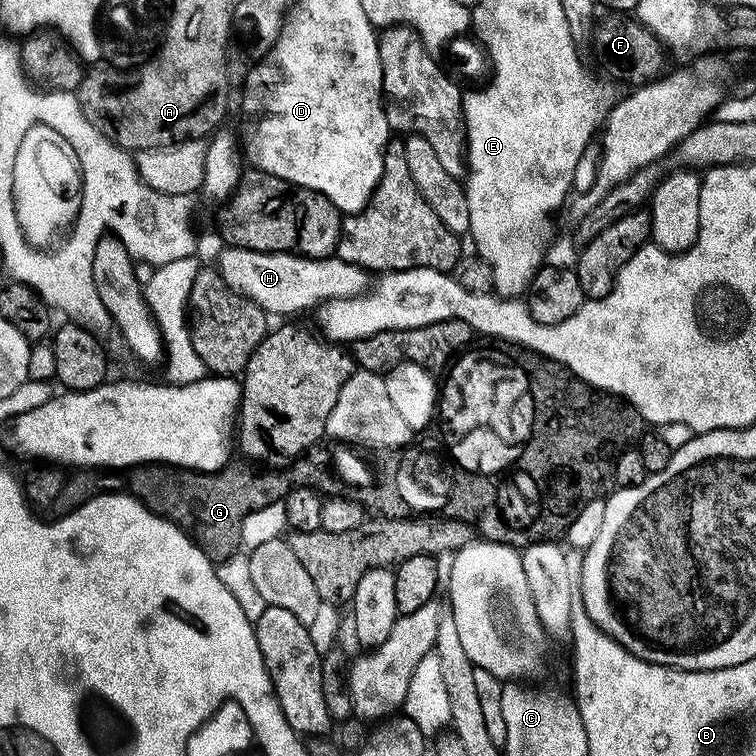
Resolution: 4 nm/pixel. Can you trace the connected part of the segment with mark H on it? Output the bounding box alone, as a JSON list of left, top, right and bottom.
[218,248,370,318]

